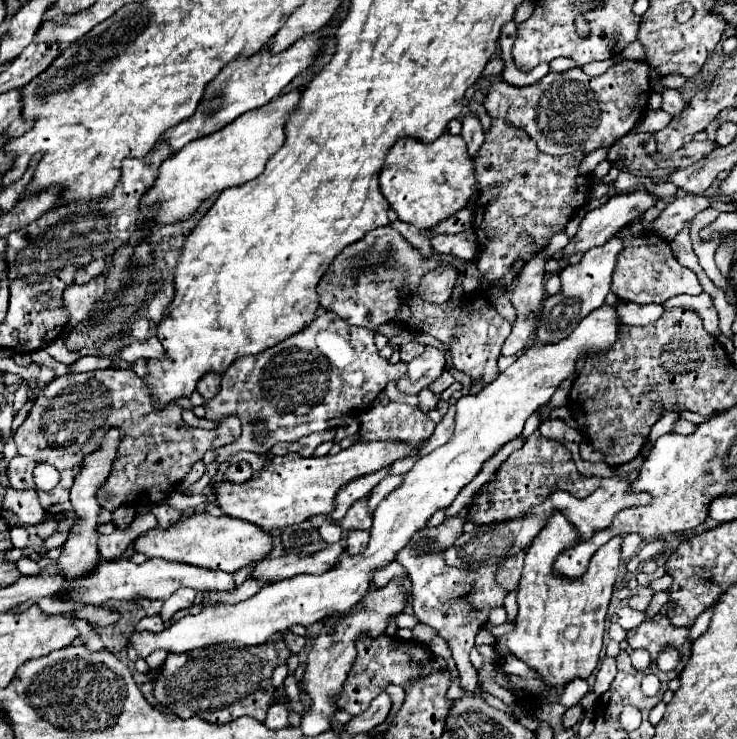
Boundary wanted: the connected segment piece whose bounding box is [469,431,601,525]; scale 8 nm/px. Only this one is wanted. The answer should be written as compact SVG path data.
M535 431L523 449L511 453L507 461L497 469L491 481L487 481L471 499L469 503L469 521L475 525L489 525L495 521L507 521L521 517L527 513L533 505L547 499L555 489L567 489L575 497L587 497L595 489L599 489L601 479L599 477L583 477L571 457L571 451L553 439L543 437L539 431Z

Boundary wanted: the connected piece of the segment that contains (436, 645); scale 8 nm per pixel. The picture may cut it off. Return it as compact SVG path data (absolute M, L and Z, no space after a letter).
M433 637L429 643L425 643L427 645L427 649L431 649L431 653L433 655L441 655L441 657L445 657L447 661L453 661L451 659L451 651L449 651L449 647L447 647L447 643L441 639L441 637Z

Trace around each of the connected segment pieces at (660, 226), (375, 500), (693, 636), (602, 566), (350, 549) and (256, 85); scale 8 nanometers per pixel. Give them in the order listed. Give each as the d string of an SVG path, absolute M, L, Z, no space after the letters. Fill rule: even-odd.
M707 195L679 197L661 211L661 215L653 223L653 231L665 237L667 241L671 241L685 227L687 221L691 221L699 211L707 209L711 203L713 199Z
M393 475L383 479L371 493L369 498L369 510L374 512L379 502L381 502L399 483L401 483L403 475Z
M715 606L709 607L704 613L699 615L693 626L690 628L690 633L688 635L689 643L694 642L698 637L700 637L708 629L711 617Z
M553 513L547 527L535 537L525 555L523 577L517 591L519 613L515 619L515 629L499 639L499 645L505 645L517 659L525 661L529 669L537 671L543 683L549 687L547 691L539 691L537 695L549 697L551 703L559 699L561 689L573 679L587 679L597 663L603 647L605 633L605 617L609 599L613 593L613 585L619 569L619 555L623 537L611 539L603 545L591 559L589 569L579 579L567 579L553 575L553 561L567 547L577 543L577 529L567 523L561 513ZM567 627L577 627L579 635L575 641L565 637Z
M351 529L345 541L345 549L347 553L361 553L367 547L367 541L369 541L369 531Z
M313 33L307 35L299 41L295 41L289 49L271 55L269 45L267 43L261 51L257 51L251 57L245 59L233 59L231 63L225 65L225 69L207 85L203 99L199 101L199 107L195 111L195 115L189 121L183 121L175 127L171 127L169 131L165 131L165 141L169 143L169 147L173 151L179 151L181 147L185 147L189 141L211 135L219 129L223 129L225 125L229 125L231 121L235 121L239 115L259 109L259 105L265 105L269 101L273 101L283 87L287 87L291 83L291 79L295 75L299 75L303 69L307 69L311 65L311 61L321 53L321 35Z

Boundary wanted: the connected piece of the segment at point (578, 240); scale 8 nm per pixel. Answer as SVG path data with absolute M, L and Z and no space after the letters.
M637 187L637 189L627 191L627 193L615 193L605 205L601 205L601 207L589 211L589 213L583 217L583 221L581 221L581 225L579 225L579 231L577 231L575 239L571 239L569 245L563 249L565 255L585 253L585 251L589 251L591 247L597 247L597 245L607 243L611 237L617 235L617 231L619 231L621 227L629 225L629 223L635 219L635 213L639 213L639 217L643 217L645 211L651 209L657 201L659 201L659 197L653 195L653 193L651 193L649 189L645 189L645 187Z

